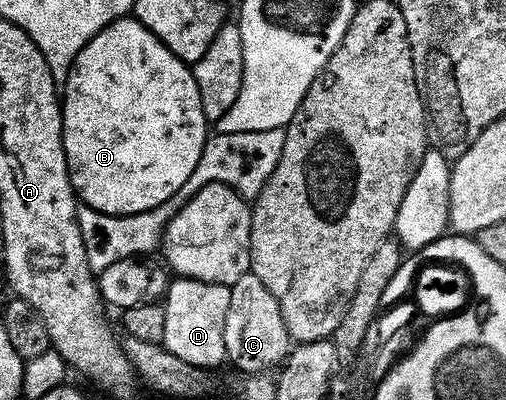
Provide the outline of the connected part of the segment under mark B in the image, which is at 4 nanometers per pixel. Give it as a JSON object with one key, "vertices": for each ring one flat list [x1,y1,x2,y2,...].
{"vertices":[[134,16,118,18,109,23,101,32,97,32,77,52,71,61,71,68,67,72,67,81,61,86,61,105,63,107,63,147,67,157,67,167,71,177,71,187,75,190,78,201,94,210,106,214,136,214,157,208,165,200,169,200,193,176,193,168,197,168,197,160,201,160,201,152,205,148,209,137,209,123,205,112,201,108,201,92,197,88,192,67,182,62,176,54,149,28,145,28]]}

